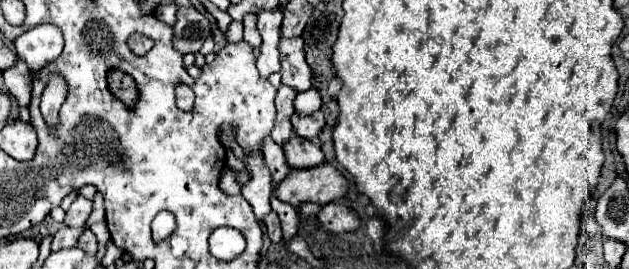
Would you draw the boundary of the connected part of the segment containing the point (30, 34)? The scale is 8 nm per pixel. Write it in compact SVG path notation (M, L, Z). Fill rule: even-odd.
M40 24L16 38L16 54L28 64L32 72L38 72L46 64L54 62L62 50L62 32L50 24Z

